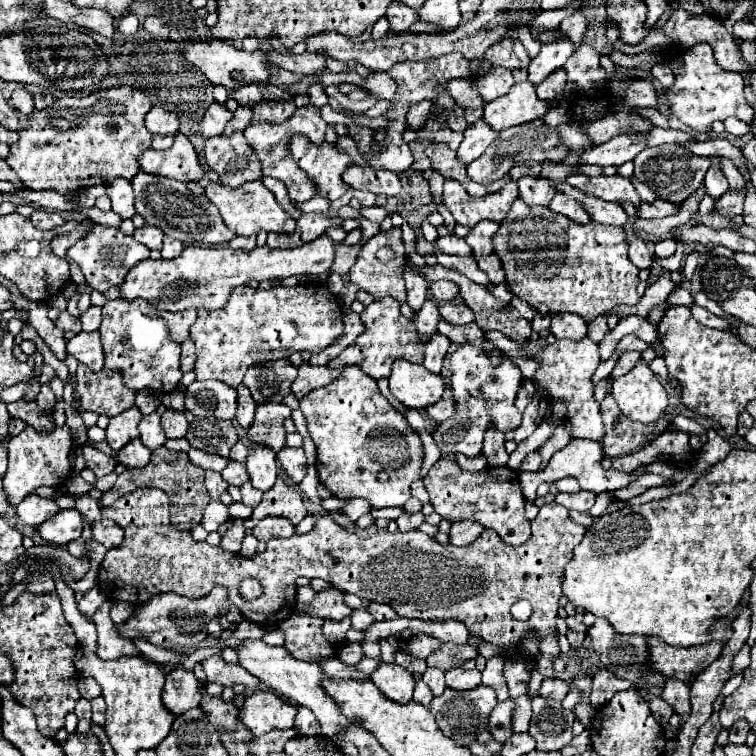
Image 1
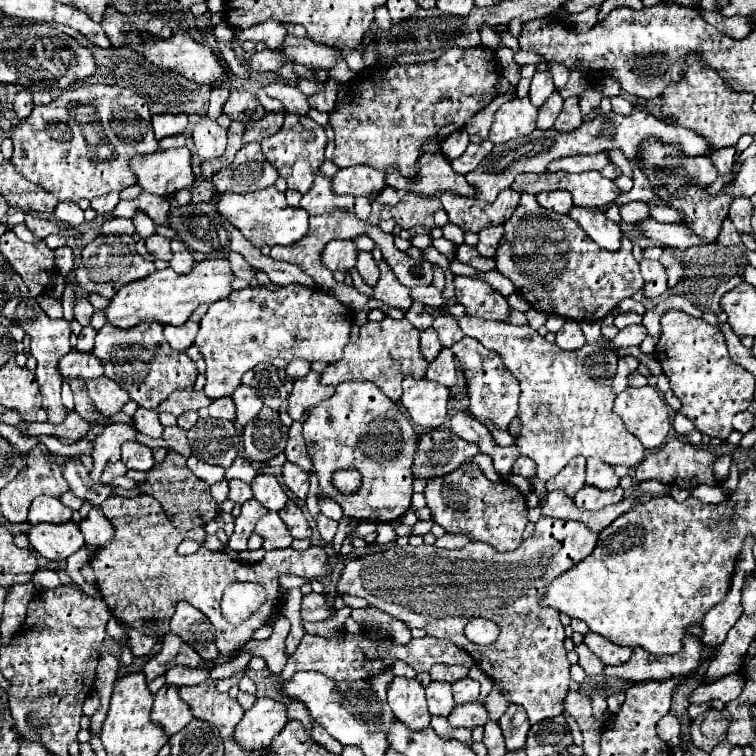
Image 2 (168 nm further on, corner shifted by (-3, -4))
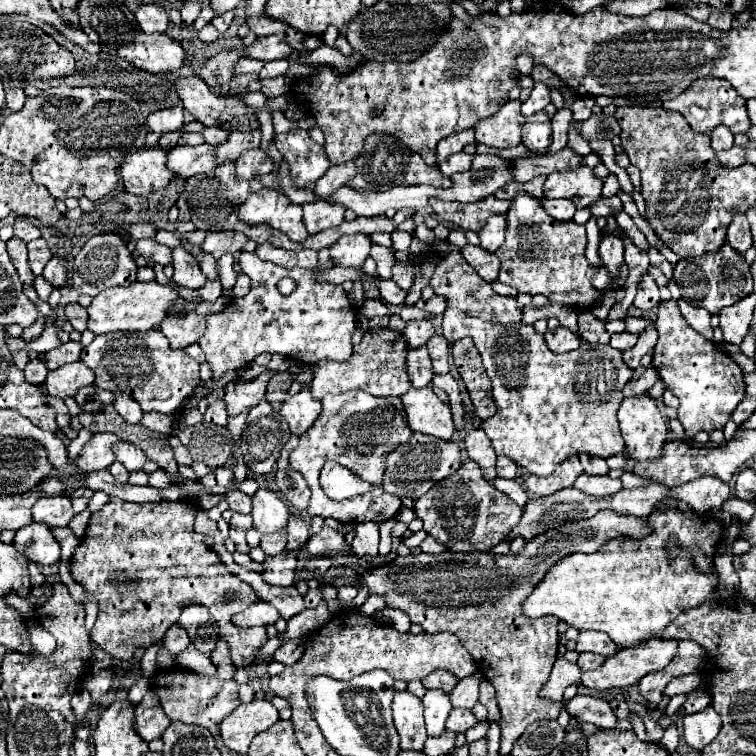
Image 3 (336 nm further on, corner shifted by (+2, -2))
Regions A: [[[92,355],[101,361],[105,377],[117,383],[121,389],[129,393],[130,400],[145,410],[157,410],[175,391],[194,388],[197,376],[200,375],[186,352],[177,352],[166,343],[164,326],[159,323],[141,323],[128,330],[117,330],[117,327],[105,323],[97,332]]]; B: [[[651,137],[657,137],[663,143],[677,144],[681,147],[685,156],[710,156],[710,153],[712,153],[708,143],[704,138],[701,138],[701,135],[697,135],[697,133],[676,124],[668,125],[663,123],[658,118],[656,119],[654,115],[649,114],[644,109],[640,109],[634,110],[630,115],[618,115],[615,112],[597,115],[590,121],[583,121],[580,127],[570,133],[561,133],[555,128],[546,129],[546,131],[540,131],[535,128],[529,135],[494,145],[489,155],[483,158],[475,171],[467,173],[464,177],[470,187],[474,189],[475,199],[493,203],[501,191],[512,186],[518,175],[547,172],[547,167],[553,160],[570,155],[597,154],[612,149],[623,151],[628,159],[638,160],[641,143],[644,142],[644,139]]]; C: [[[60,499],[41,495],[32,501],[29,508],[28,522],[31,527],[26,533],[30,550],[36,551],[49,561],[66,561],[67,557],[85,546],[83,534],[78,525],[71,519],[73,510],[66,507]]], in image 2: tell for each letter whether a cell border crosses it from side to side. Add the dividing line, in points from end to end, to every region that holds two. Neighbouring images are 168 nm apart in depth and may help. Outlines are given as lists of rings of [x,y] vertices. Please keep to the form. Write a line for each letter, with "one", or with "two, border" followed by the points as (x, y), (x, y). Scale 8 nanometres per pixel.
A: one
B: one
C: two, border (72, 520), (61, 523), (38, 522), (31, 525)

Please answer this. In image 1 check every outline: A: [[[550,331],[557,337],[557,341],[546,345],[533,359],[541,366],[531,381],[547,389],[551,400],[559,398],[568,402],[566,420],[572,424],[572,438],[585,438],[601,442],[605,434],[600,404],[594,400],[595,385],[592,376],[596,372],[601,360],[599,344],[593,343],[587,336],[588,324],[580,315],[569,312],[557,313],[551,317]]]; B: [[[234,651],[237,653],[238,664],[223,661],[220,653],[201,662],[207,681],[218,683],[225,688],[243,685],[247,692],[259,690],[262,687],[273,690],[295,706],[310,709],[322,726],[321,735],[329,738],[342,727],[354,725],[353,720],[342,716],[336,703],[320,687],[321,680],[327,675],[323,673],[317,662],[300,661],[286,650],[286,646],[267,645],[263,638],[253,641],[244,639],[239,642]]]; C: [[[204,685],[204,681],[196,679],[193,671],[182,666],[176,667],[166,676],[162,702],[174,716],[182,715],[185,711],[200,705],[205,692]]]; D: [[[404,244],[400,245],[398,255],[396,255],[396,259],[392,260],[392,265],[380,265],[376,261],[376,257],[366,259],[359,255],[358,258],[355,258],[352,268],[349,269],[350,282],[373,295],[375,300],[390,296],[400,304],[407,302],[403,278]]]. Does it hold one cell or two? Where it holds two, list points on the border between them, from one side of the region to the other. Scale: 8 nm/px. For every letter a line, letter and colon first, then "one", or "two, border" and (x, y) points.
A: two, border (586, 336), (578, 340), (570, 338), (558, 340)
B: two, border (238, 664), (247, 672), (253, 674), (263, 686)
C: one
D: one

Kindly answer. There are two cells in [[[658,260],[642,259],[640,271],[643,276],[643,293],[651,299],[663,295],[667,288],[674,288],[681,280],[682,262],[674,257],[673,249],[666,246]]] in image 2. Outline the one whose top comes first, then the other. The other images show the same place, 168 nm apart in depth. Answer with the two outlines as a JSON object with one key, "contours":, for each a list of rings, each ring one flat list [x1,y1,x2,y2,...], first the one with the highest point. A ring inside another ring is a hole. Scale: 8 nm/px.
{"contours":[[[666,246,666,248,662,248,663,253,661,257,659,257,658,261,661,263,661,266,665,268,665,272,667,273,667,284,669,288,674,288,678,282,681,280,681,276,683,273,682,262,678,261,676,257,674,257,673,249]],[[643,258,640,261,640,271,644,280,642,288,645,297,653,299,667,291,667,273,658,260]]]}

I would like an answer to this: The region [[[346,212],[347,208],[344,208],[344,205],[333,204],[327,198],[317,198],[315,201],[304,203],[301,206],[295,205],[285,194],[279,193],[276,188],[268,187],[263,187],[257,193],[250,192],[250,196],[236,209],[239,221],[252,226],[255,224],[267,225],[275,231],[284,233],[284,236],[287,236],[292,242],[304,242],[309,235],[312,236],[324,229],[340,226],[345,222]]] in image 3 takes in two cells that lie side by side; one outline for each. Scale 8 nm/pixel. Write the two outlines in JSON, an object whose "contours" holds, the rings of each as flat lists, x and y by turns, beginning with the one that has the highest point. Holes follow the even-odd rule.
{"contours":[[[263,187,257,193,250,192,250,196,238,205,236,215,247,225,263,224,284,233,292,242,304,242,309,236,302,206,292,203,276,188]],[[317,198,301,206,304,225,310,236,324,229,338,227,345,222,347,208,341,204,333,204,327,198]]]}

